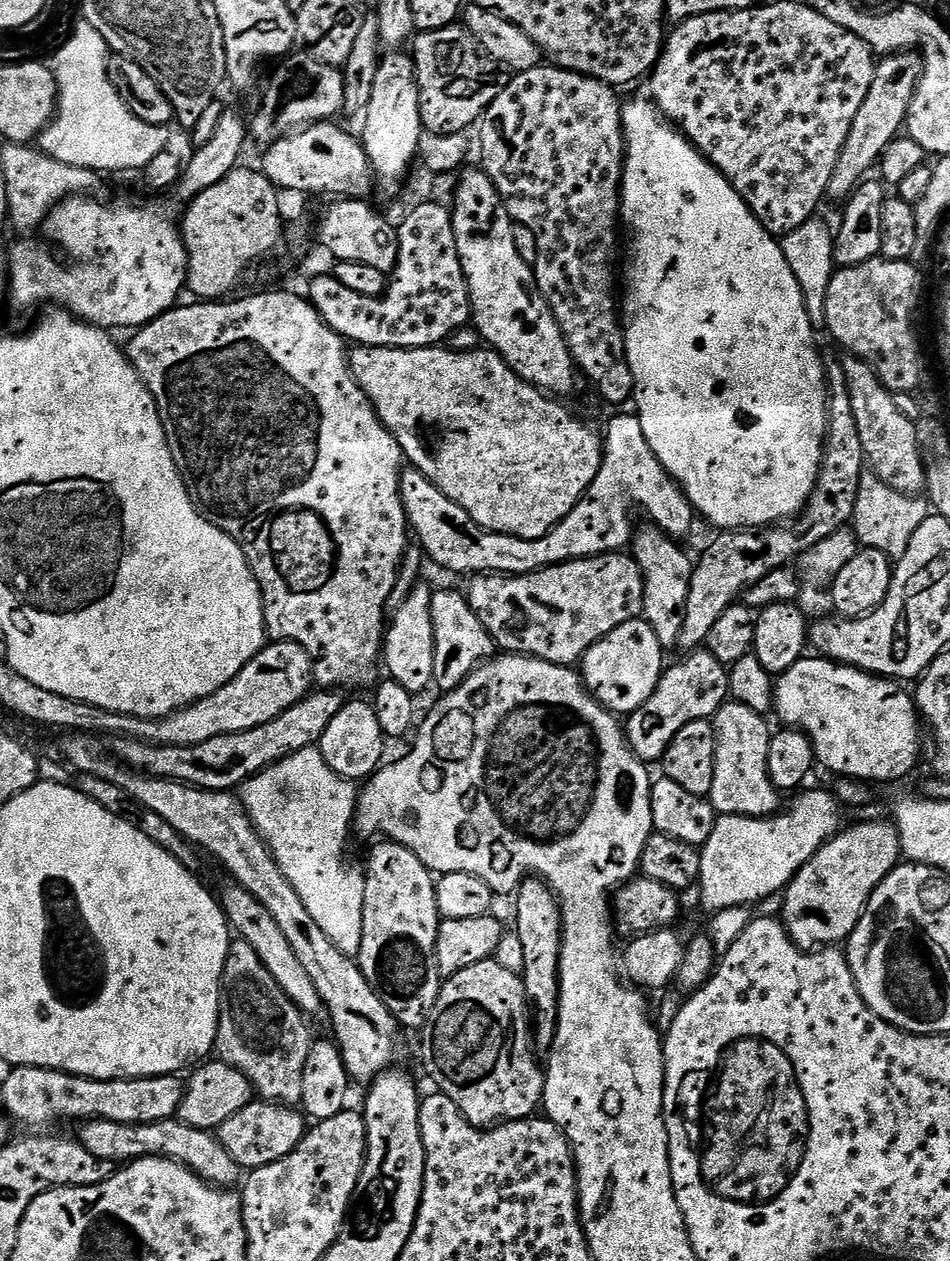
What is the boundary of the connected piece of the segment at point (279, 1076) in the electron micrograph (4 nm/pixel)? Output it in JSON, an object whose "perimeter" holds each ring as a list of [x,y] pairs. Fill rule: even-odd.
{"perimeter":[[[233,939],[228,946],[226,966],[220,979],[220,1025],[216,1031],[215,1055],[223,1063],[234,1066],[252,1083],[253,1093],[259,1099],[296,1106],[302,1098],[302,1070],[306,1070],[306,1054],[311,1050],[314,1036],[308,1033],[306,1017],[290,997],[274,982],[270,970],[262,966],[262,958],[254,954],[250,942]]]}

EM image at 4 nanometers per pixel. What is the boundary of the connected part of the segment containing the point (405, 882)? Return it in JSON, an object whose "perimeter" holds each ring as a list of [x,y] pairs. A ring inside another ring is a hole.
{"perimeter":[[[380,842],[368,856],[364,872],[364,917],[362,918],[362,946],[358,963],[366,982],[382,998],[386,1010],[397,1025],[423,1029],[434,1002],[438,1002],[442,977],[436,961],[436,935],[440,929],[441,915],[436,905],[436,880],[426,865],[406,846]]]}

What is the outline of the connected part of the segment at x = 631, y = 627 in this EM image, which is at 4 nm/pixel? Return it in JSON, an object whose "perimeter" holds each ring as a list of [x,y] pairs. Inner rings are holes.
{"perimeter":[[[642,618],[622,622],[618,630],[610,630],[606,638],[594,642],[586,650],[583,660],[579,661],[578,671],[585,688],[604,708],[613,714],[631,714],[638,711],[654,694],[660,676],[666,667],[665,649],[661,648],[654,630]]]}

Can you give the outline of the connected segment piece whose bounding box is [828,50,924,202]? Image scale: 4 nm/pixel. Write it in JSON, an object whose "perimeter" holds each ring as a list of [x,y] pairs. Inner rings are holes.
{"perimeter":[[[916,50],[885,55],[877,63],[874,82],[870,82],[870,94],[866,94],[866,102],[862,102],[858,109],[858,114],[850,126],[850,134],[846,134],[846,146],[842,146],[842,154],[838,154],[838,166],[834,166],[834,174],[828,187],[828,196],[831,199],[847,201],[869,175],[867,172],[877,167],[886,146],[890,146],[890,142],[901,135],[908,118],[910,102],[923,74],[924,62],[921,53]]]}

